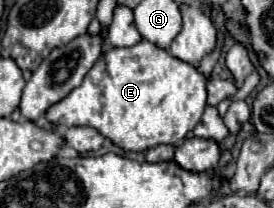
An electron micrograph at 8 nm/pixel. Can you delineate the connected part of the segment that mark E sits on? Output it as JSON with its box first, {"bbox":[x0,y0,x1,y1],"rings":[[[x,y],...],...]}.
{"bbox":[45,40,207,152],"rings":[[[141,40],[131,48],[109,48],[107,52],[103,52],[101,58],[93,64],[93,68],[83,78],[83,84],[71,90],[63,100],[49,106],[45,118],[51,124],[57,122],[67,128],[93,126],[123,150],[145,152],[159,144],[177,146],[181,140],[185,140],[187,132],[191,132],[201,120],[205,104],[207,104],[207,76],[201,74],[193,64],[187,64],[171,56],[167,50],[147,40]]]}

